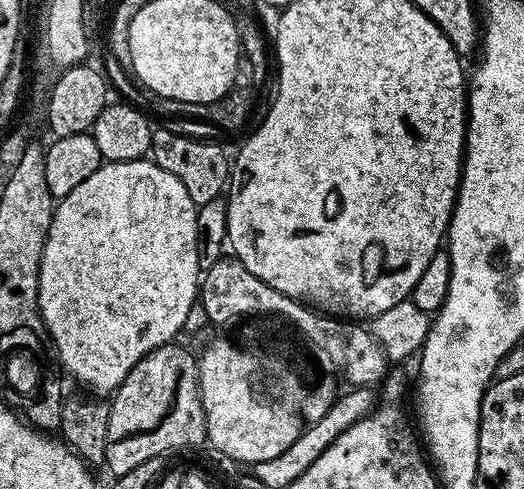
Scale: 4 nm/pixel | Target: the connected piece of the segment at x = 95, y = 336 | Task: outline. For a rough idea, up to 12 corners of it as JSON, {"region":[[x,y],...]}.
{"region":[[145,158],[56,203],[39,308],[97,396],[199,298],[197,207]]}

